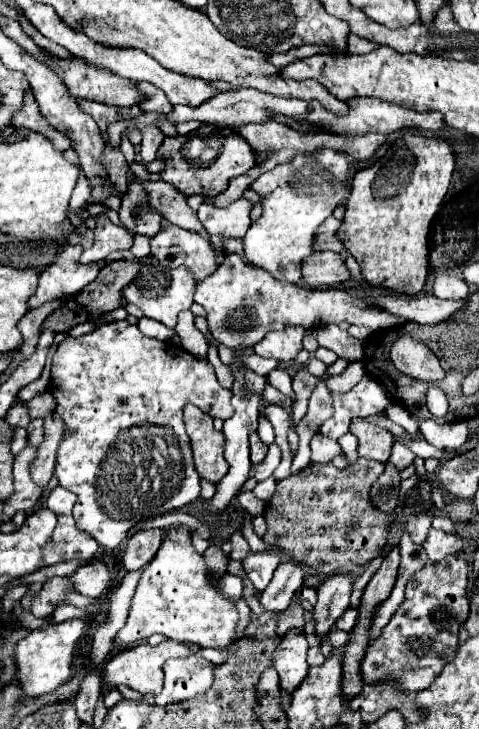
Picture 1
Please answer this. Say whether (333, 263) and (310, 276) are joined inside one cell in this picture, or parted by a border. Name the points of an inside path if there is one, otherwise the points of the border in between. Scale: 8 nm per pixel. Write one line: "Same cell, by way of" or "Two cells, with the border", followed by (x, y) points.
Same cell, by way of (321, 270)

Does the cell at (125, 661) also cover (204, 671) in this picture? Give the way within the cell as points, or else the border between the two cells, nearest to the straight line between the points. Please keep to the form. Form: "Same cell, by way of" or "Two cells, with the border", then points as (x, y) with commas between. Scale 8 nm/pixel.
Two cells, with the border (156, 696), (161, 692), (163, 686), (163, 665), (169, 659), (183, 658), (193, 655)

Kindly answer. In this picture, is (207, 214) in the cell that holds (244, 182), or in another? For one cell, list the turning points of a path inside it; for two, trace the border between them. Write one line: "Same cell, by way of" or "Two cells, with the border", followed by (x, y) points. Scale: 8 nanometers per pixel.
Two cells, with the border (204, 203), (210, 203), (216, 205), (217, 207), (223, 208), (229, 206), (232, 202), (235, 202), (237, 199), (243, 197)

